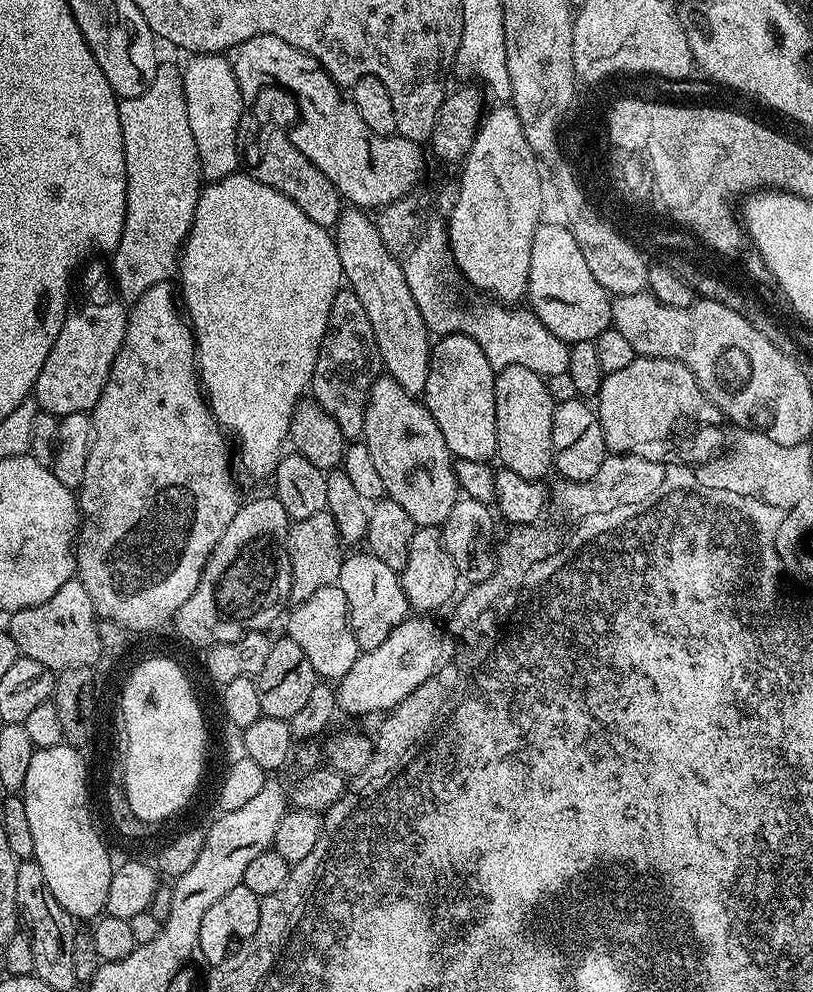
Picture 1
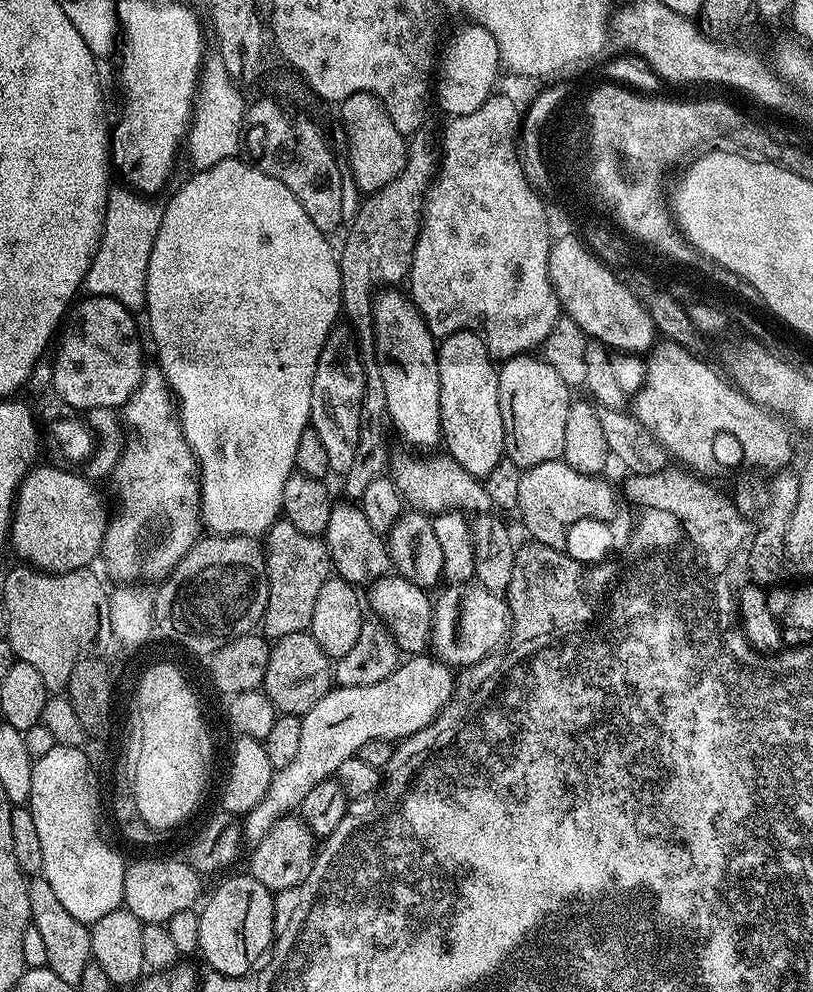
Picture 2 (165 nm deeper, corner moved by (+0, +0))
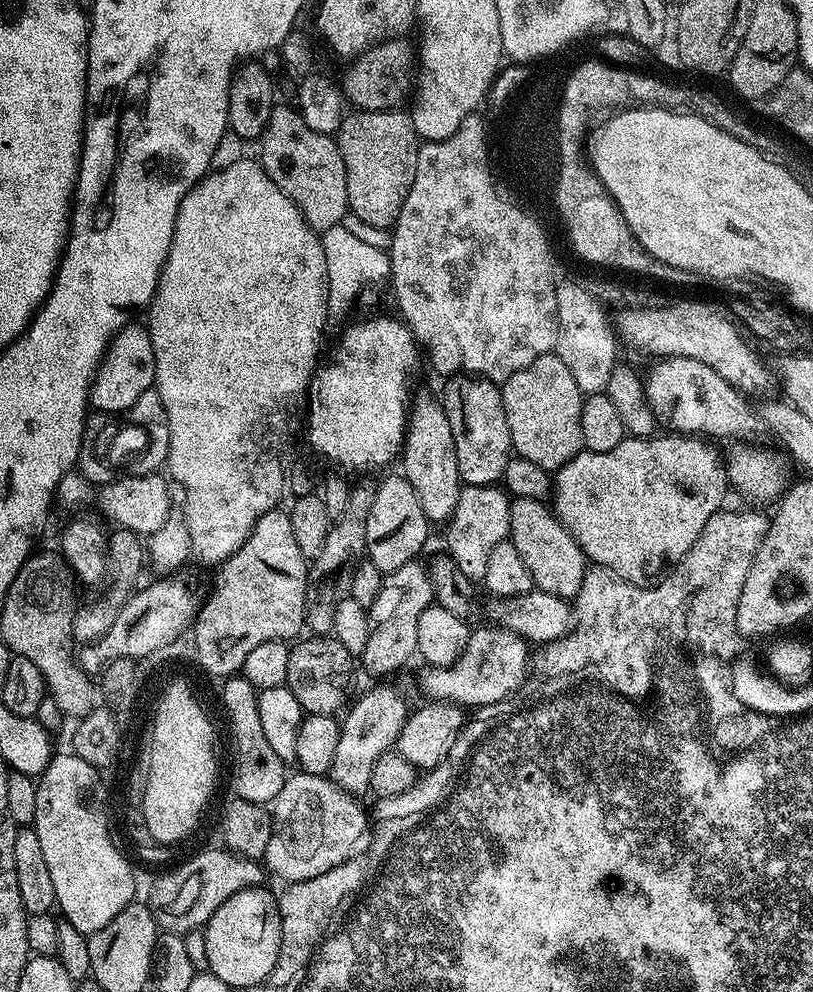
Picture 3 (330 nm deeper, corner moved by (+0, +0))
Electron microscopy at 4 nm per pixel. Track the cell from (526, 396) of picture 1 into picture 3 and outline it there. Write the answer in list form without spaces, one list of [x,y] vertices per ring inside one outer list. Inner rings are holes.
[[[554,354],[534,358],[534,362],[526,366],[526,370],[518,370],[518,374],[510,374],[510,378],[503,381],[500,393],[515,455],[526,458],[534,462],[534,466],[542,466],[542,470],[554,474],[584,448],[584,396],[578,390],[578,382],[574,382],[574,377],[570,374],[566,362],[562,362],[562,358]]]

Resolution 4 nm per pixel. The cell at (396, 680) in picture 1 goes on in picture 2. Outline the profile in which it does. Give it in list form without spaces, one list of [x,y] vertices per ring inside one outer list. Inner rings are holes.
[[[464,583],[468,584],[452,584],[440,597],[437,595],[432,609],[431,647],[445,664],[460,670],[485,660],[505,643],[510,633],[507,599],[478,583]]]

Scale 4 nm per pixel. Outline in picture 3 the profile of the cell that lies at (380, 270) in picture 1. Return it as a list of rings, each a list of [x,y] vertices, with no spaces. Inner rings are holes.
[[[420,396],[411,401],[406,412],[404,429],[404,475],[414,486],[418,502],[422,505],[422,514],[430,522],[447,522],[458,500],[462,481],[458,474],[458,458],[454,454],[454,434],[450,430],[450,418],[446,418],[444,405],[432,396]]]

